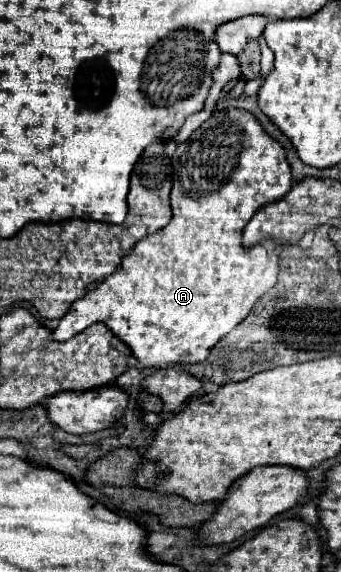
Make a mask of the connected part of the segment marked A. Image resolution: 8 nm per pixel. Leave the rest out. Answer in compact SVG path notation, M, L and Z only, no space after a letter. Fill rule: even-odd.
M227 109L227 111L215 111L197 131L191 133L191 137L183 143L177 145L177 151L171 159L171 165L173 165L173 189L171 189L171 207L173 207L173 217L169 221L167 227L163 227L161 231L153 233L151 237L143 237L119 263L117 271L111 273L97 289L89 291L85 297L77 299L69 313L59 321L57 329L53 331L53 339L57 341L65 341L65 339L71 339L75 337L77 333L81 333L85 327L97 323L97 321L103 321L121 341L125 341L131 349L133 349L133 355L137 357L137 361L141 363L141 367L167 367L171 363L199 363L199 361L205 361L209 351L215 347L215 343L219 339L223 339L233 327L237 327L251 311L251 307L255 305L255 301L265 295L277 281L277 273L279 273L279 243L275 243L273 239L267 239L259 245L253 245L253 247L245 247L243 245L243 227L247 225L247 221L255 215L257 209L261 209L265 203L271 203L271 201L277 201L281 199L293 185L293 177L291 177L291 165L287 161L287 149L277 141L273 139L265 129L263 125L257 121L257 117L245 109Z

